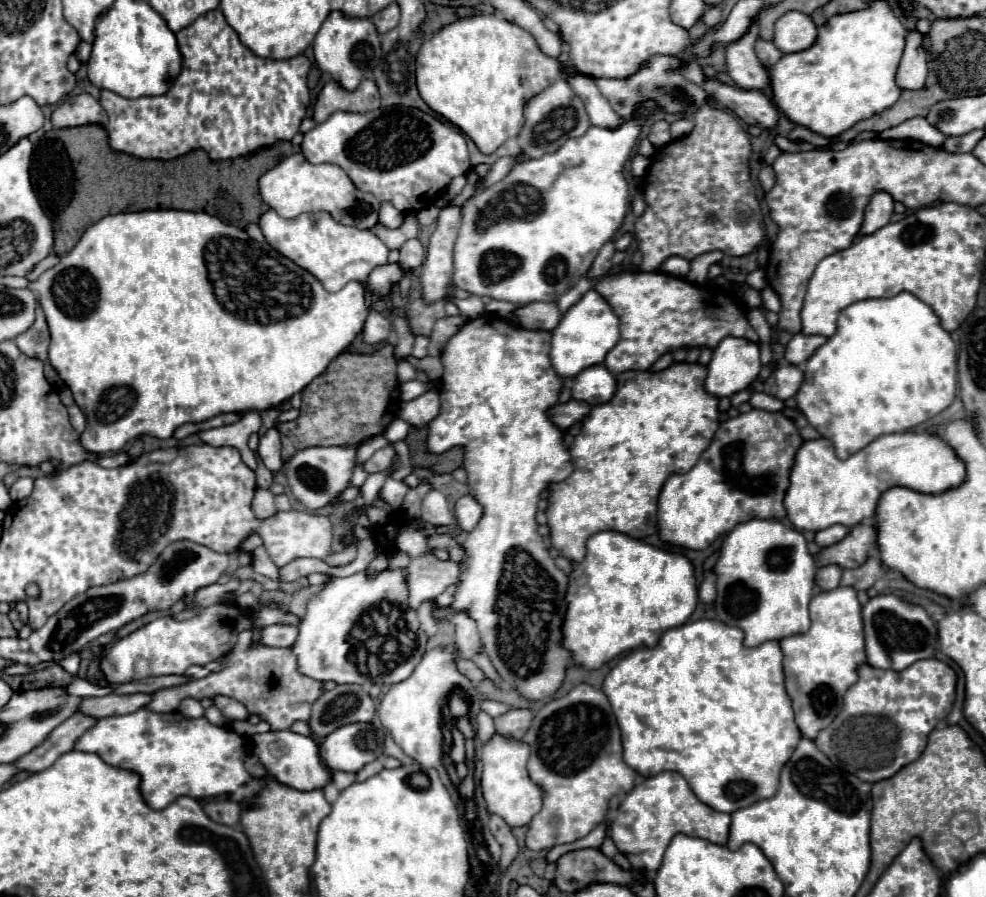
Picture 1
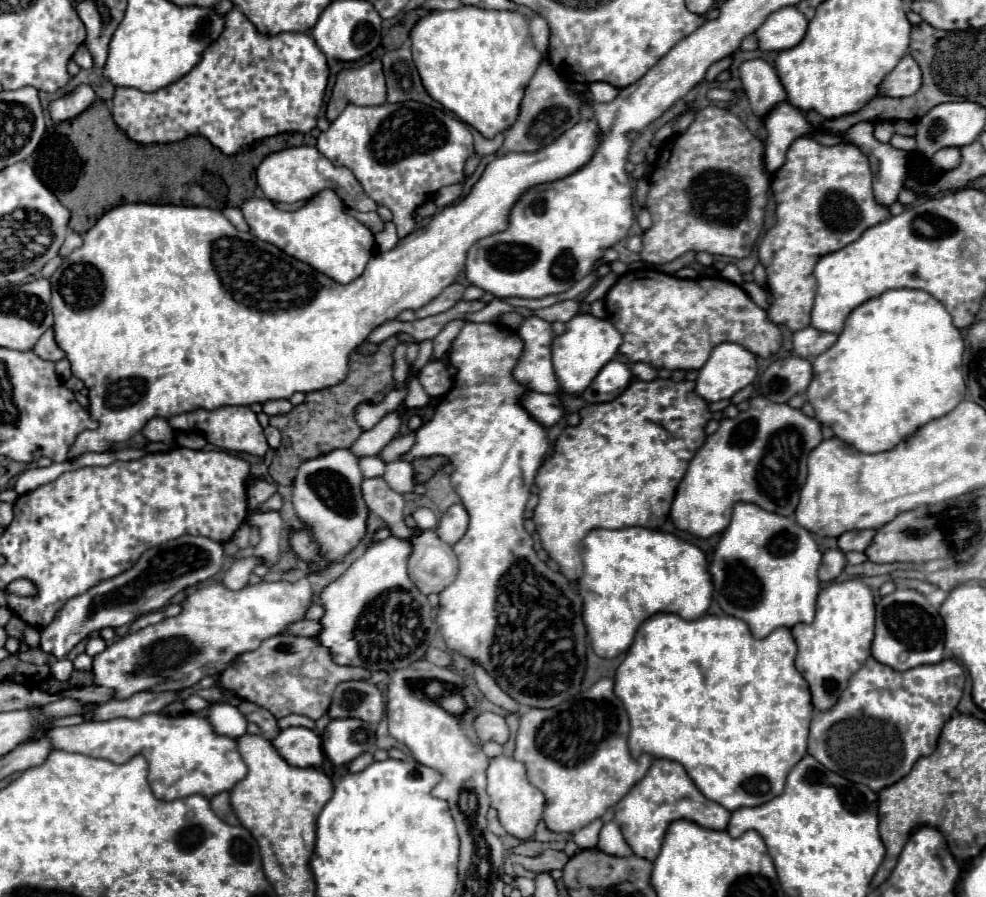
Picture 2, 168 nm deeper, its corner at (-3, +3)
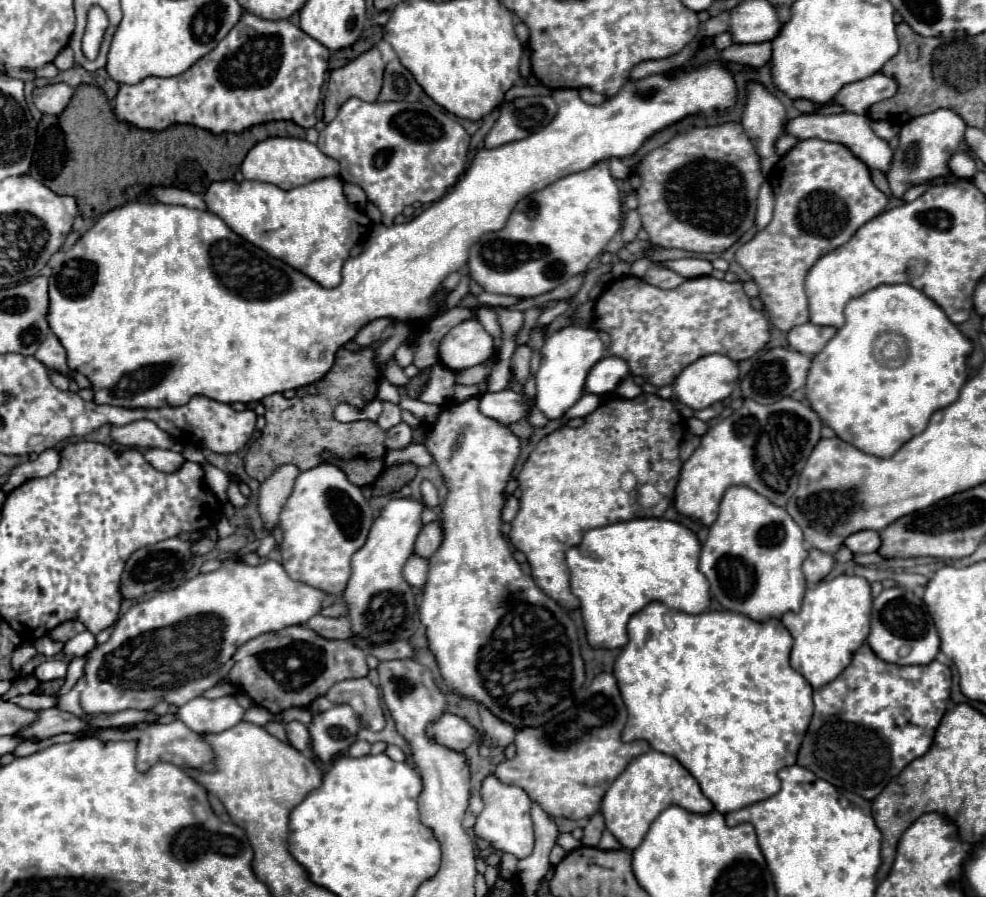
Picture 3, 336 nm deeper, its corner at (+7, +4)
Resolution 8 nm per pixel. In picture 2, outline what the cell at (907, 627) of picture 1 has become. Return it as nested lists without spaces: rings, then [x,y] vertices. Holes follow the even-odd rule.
[[[904,588],[884,596],[876,604],[876,636],[872,642],[872,656],[894,670],[938,664],[944,660],[944,622],[938,610],[928,604],[926,596]]]

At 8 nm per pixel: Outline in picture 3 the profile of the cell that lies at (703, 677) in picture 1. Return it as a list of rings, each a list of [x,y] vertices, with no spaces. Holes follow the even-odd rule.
[[[656,601],[646,605],[642,611],[638,611],[628,621],[628,643],[614,663],[614,677],[618,681],[618,689],[620,689],[622,701],[628,711],[628,723],[622,731],[622,741],[632,743],[632,741],[642,739],[642,741],[648,741],[654,751],[660,751],[660,753],[666,753],[666,755],[678,759],[682,763],[682,767],[688,769],[688,773],[698,781],[702,793],[712,801],[714,809],[722,815],[776,795],[780,791],[778,771],[782,767],[796,763],[796,753],[798,753],[802,737],[808,729],[812,709],[814,709],[810,683],[806,683],[806,679],[790,667],[790,661],[788,661],[790,647],[792,647],[790,631],[786,631],[786,627],[782,625],[780,619],[770,619],[766,623],[754,623],[752,619],[748,619],[740,613],[732,613],[732,611],[706,611],[700,615],[688,615],[682,611],[672,611],[666,605],[656,603]]]

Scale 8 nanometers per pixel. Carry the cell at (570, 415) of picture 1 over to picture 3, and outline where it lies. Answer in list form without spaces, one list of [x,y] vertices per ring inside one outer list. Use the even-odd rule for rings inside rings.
[[[512,389],[498,391],[498,393],[488,393],[488,391],[482,393],[480,395],[480,411],[486,417],[492,417],[504,425],[516,423],[528,415],[524,395],[520,395]]]

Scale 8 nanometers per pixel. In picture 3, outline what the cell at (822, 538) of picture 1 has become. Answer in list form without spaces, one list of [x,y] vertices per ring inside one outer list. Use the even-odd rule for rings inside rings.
[[[858,531],[848,535],[844,545],[852,553],[874,553],[880,547],[880,537],[878,537],[878,531]]]

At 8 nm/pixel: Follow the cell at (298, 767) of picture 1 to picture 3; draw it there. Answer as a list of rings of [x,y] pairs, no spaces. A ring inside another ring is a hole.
[[[292,721],[286,725],[286,735],[288,735],[288,743],[298,751],[304,751],[310,745],[308,729],[298,721]]]

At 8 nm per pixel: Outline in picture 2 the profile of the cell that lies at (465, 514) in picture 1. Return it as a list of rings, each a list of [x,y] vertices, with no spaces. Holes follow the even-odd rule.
[[[454,504],[440,518],[436,534],[440,536],[440,540],[444,540],[446,544],[452,546],[452,544],[456,544],[456,540],[460,540],[464,536],[466,528],[468,528],[468,514],[466,514],[464,506]]]

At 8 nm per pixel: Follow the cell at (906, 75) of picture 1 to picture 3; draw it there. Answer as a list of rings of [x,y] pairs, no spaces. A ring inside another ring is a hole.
[[[874,73],[862,81],[846,85],[838,95],[836,101],[846,107],[850,113],[868,113],[868,109],[884,99],[890,99],[898,91],[898,81],[892,75]]]

